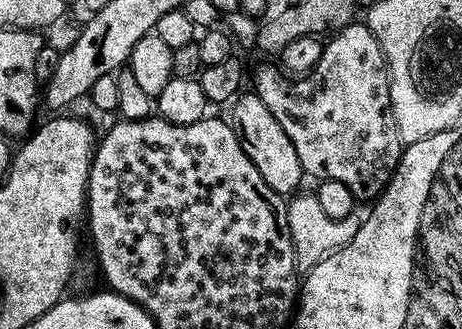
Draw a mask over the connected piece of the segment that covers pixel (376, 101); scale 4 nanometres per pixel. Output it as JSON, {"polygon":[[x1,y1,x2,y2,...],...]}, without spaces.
{"polygon":[[352,21,350,25,338,31,334,36,328,37,321,52,321,60,317,60,317,64,309,73,292,80,278,65,263,66,255,74,253,90,265,104,265,108,269,108,269,112,273,112,273,120,277,120,277,124,281,124,281,128,285,128,285,136,289,136,289,140,293,140,293,148,297,148,297,160,301,160,304,175,311,177,312,174,315,180,325,178,337,180,341,184,345,184,345,188,349,188,349,192,353,192,356,200,363,200,363,198,374,200,391,183,391,177,395,175,399,160,403,156,405,144,399,135,397,120,393,116,393,108,391,107,391,73,387,71,387,58,383,55,383,49,377,36,373,36,373,32,362,21]]}

